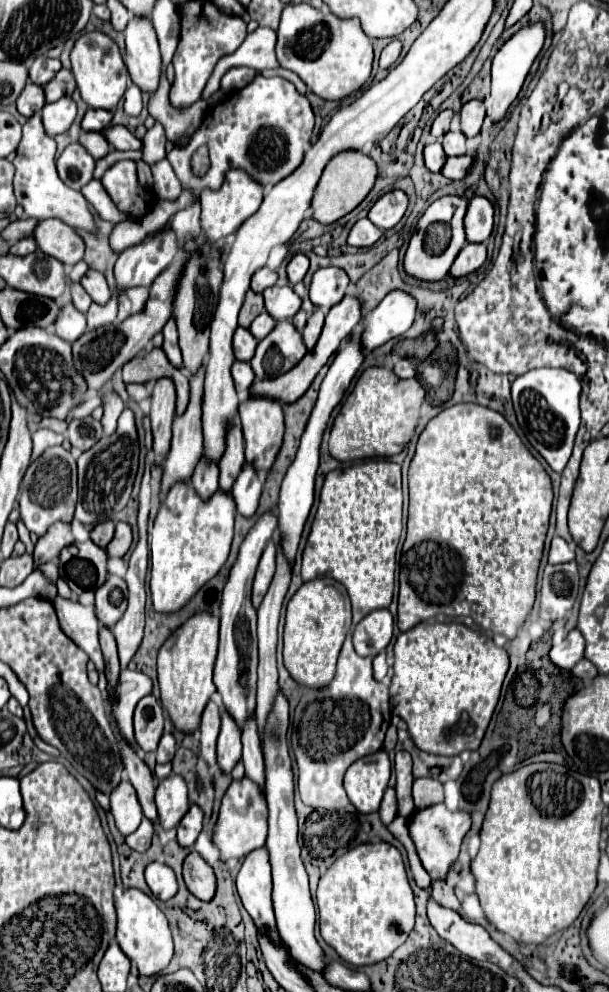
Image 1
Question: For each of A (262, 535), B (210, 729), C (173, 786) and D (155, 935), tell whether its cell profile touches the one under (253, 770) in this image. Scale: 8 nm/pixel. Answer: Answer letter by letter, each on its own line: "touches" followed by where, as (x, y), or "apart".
A: touches (246, 722)
B: apart
C: apart
D: apart

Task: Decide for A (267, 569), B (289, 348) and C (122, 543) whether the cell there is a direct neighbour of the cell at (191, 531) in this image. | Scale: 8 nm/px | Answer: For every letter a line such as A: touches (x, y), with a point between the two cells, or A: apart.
A: apart
B: apart
C: apart

